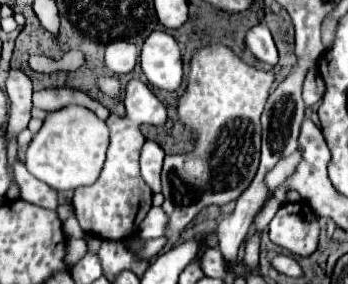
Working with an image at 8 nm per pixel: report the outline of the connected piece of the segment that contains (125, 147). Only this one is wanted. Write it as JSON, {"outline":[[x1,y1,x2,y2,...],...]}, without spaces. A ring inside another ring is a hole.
{"outline":[[140,80,128,82,126,94,124,94,124,106,126,106,124,118,110,114,106,120,106,126,110,128,110,148,108,148,106,164,104,164,100,178,92,186,78,188,72,198,74,214,82,230,102,240,124,240,124,238,138,234,138,226,152,206,152,190,142,180,140,166,138,166,140,148,144,144,140,126,142,124,152,124,152,126,166,124,166,106],[150,102,154,102,152,108,150,108]]}

